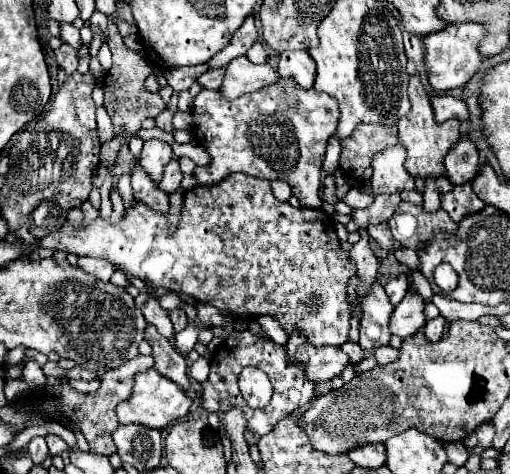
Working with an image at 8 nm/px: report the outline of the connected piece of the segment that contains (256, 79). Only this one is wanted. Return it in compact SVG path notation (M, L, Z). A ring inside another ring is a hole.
M236 57L228 63L226 79L220 87L220 93L228 99L238 99L246 93L254 93L266 85L272 85L280 79L276 67L264 63L254 65L248 57Z

